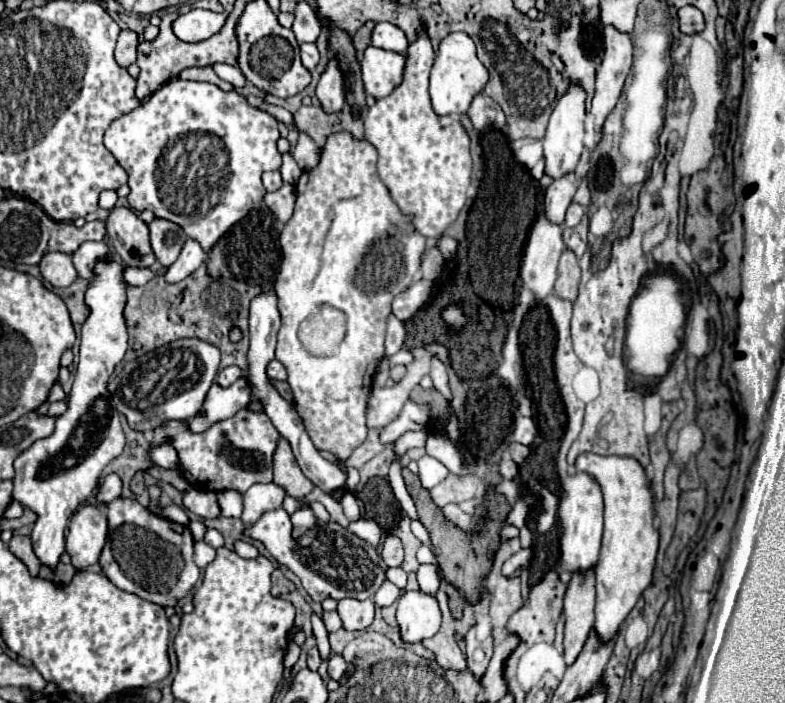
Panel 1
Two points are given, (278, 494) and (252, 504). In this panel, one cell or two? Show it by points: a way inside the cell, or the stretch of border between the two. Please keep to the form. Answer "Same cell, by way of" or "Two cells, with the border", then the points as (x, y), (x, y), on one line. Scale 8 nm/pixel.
Same cell, by way of (265, 494)

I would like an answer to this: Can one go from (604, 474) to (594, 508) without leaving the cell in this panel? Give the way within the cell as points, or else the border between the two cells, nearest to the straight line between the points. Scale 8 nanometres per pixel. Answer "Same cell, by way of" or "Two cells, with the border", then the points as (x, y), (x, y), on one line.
Two cells, with the border (574, 472), (590, 474), (598, 482), (598, 485), (600, 486), (603, 495), (604, 526), (602, 548), (598, 566), (594, 571)

